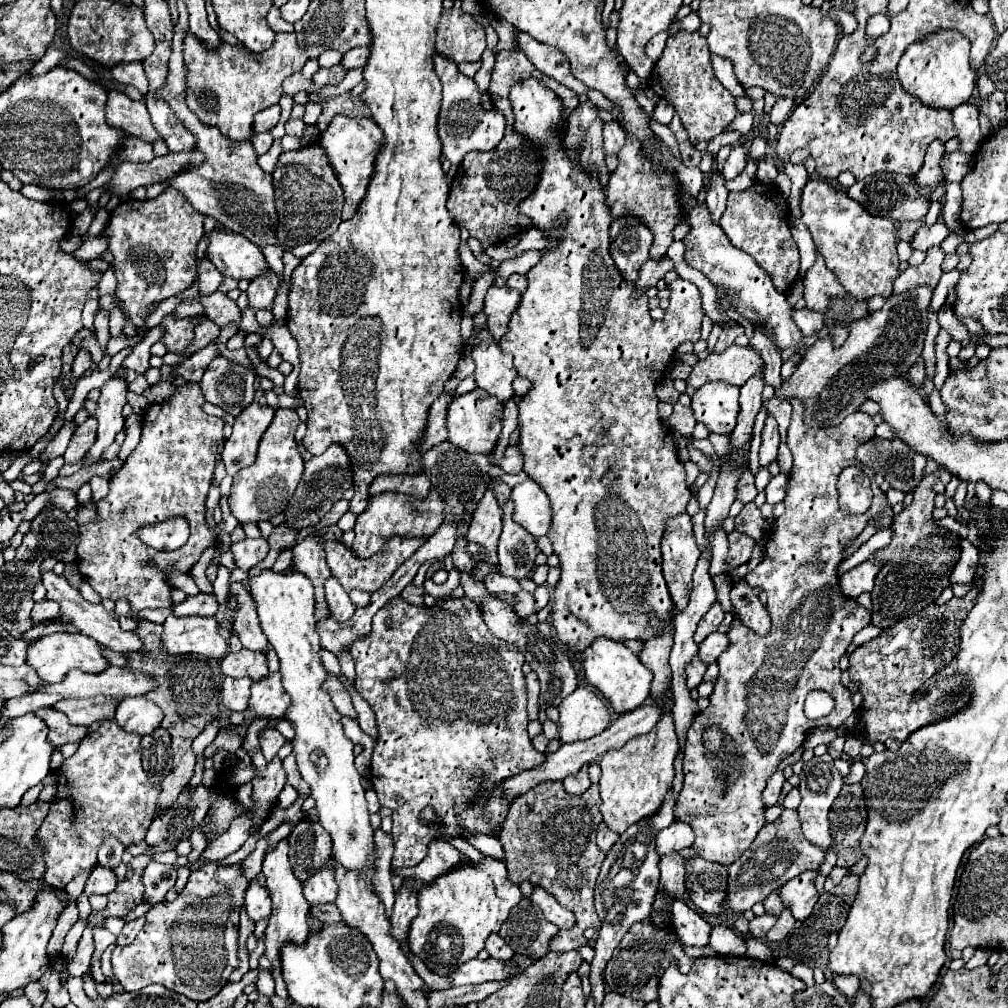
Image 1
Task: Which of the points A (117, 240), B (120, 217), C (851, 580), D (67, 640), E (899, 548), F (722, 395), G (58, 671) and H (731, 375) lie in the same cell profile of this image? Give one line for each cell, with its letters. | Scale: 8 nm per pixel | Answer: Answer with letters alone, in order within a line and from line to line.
A B
C
D G
E
F
H

